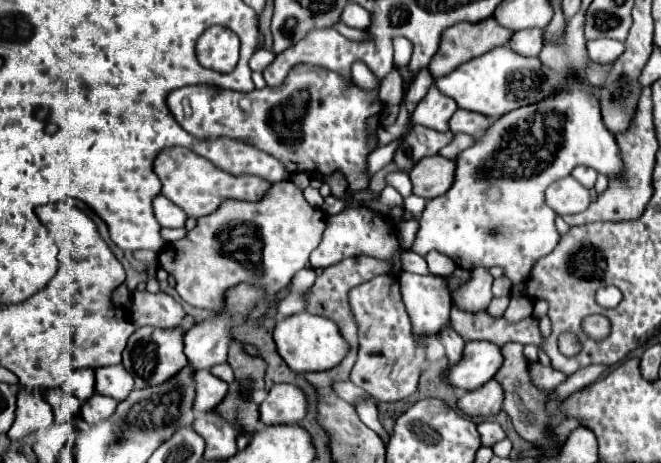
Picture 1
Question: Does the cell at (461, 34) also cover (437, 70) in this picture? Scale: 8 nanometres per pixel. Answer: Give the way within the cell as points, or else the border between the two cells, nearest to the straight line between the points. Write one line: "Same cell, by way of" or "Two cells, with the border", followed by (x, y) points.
Same cell, by way of (447, 64)

